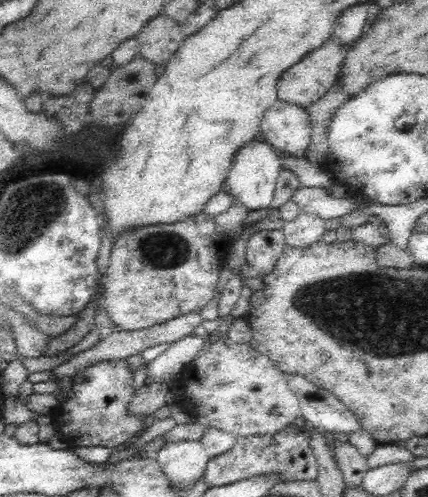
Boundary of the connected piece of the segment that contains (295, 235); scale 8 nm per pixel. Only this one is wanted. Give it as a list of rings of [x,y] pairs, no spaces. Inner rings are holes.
[[[299,213],[295,221],[284,222],[283,233],[285,244],[291,247],[304,249],[320,241],[326,232],[326,220],[315,214]]]

